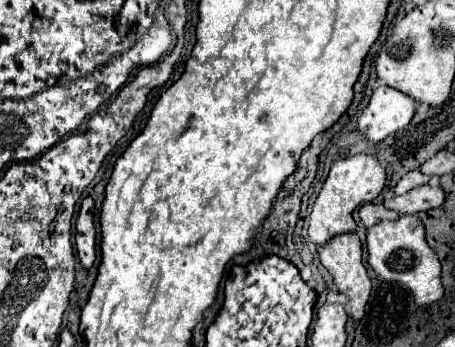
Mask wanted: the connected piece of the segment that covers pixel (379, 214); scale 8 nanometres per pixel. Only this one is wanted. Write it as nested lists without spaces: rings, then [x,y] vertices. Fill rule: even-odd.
[[[369,202],[369,204],[365,204],[365,206],[359,210],[359,218],[361,218],[361,222],[365,224],[365,228],[371,228],[371,226],[375,226],[375,224],[381,222],[381,220],[397,220],[399,214],[393,212],[393,210],[387,210],[383,204],[373,204],[373,202]]]

